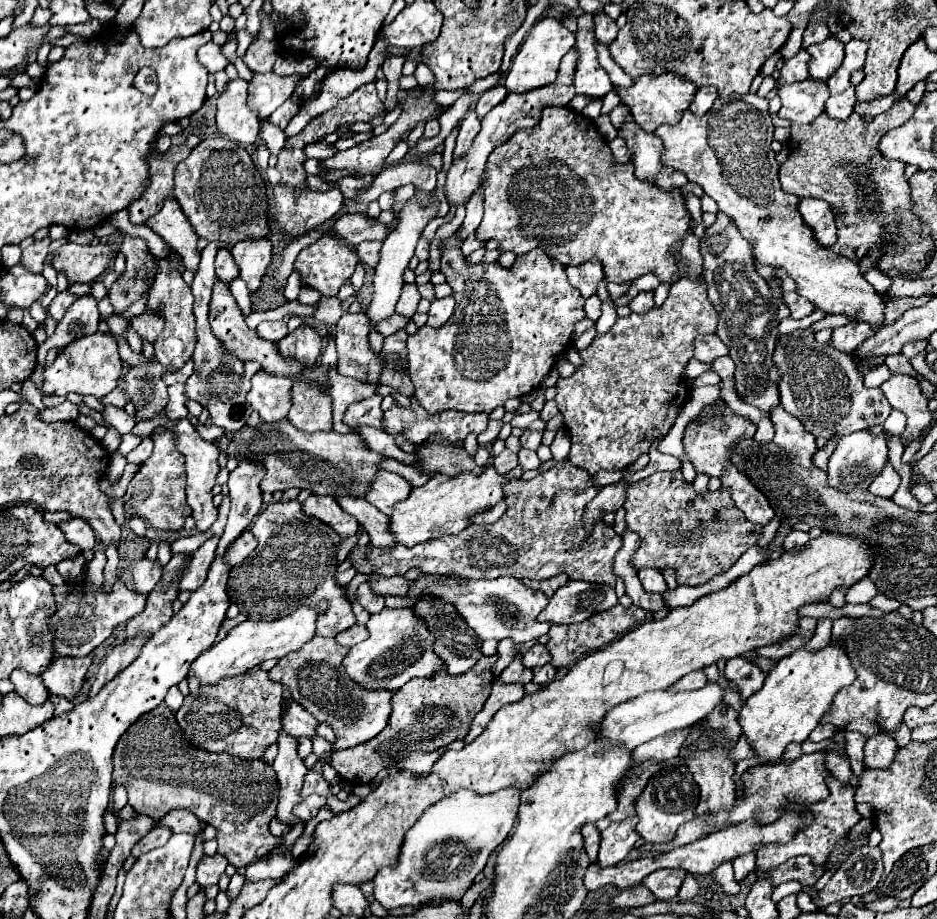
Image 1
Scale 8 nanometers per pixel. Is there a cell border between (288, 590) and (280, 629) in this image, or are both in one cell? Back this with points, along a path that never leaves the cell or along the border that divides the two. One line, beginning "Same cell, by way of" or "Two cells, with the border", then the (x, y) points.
Two cells, with the border (247, 619), (270, 622), (276, 619), (283, 619), (300, 607), (319, 608), (319, 604), (325, 604), (325, 610), (317, 618), (315, 636)

